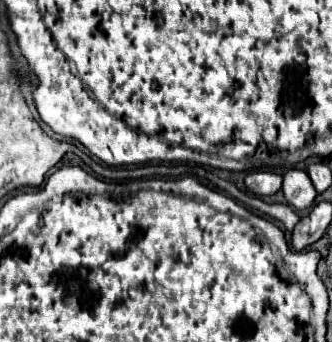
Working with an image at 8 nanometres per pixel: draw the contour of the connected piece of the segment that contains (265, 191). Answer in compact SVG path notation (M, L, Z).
M257 171L257 173L249 173L245 177L245 185L251 193L265 197L265 195L273 195L281 189L283 183L283 175L279 173L269 173L269 171Z

